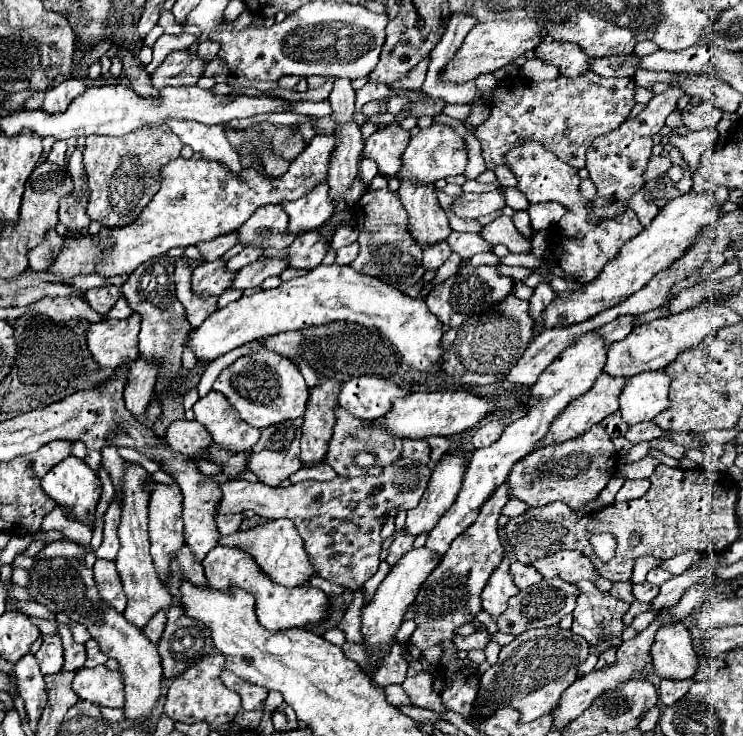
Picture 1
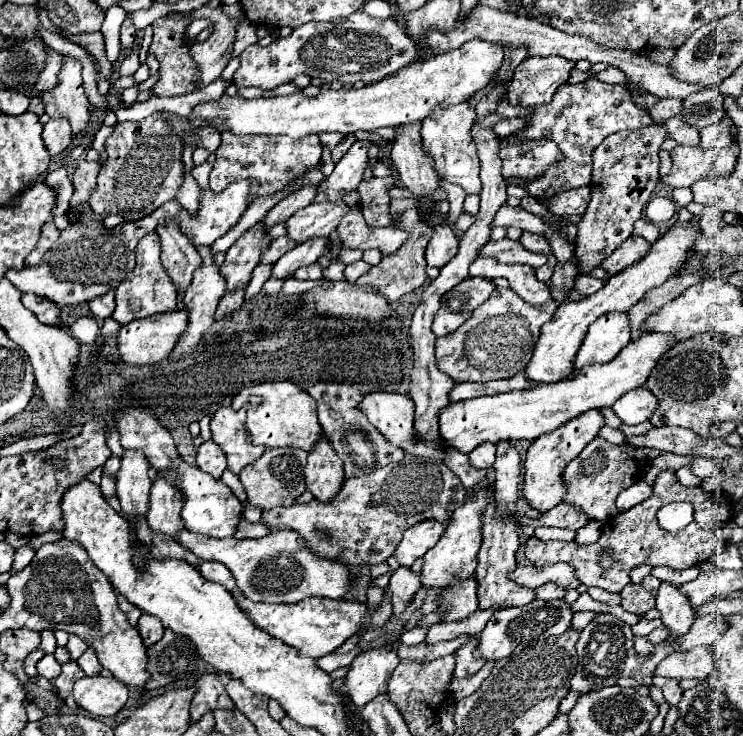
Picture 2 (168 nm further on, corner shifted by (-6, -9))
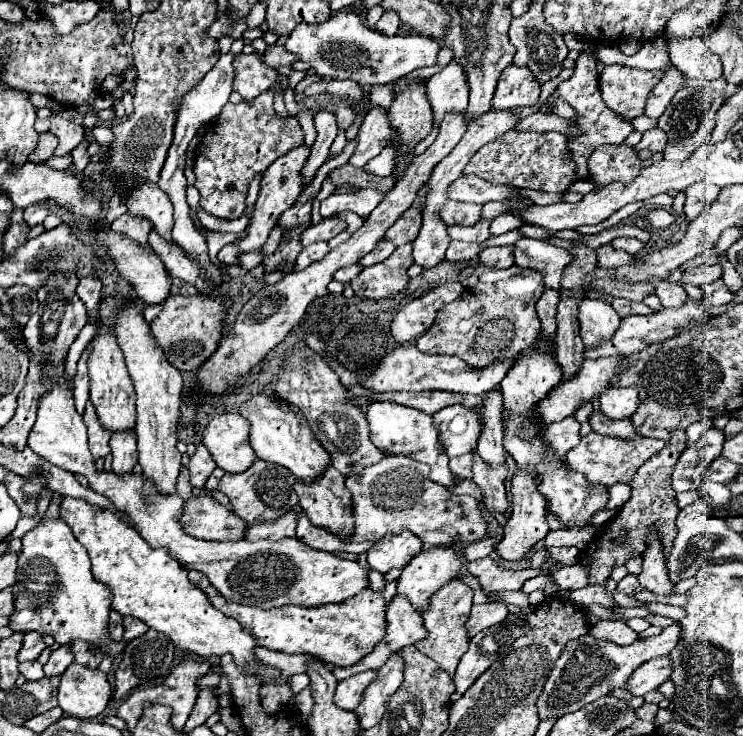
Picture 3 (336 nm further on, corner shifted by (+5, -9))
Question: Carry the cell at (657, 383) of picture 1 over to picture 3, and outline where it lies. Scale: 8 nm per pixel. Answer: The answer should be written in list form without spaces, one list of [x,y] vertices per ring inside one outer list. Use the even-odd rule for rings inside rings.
[[[609,387],[601,397],[601,411],[609,419],[629,419],[639,407],[639,395],[635,389]]]

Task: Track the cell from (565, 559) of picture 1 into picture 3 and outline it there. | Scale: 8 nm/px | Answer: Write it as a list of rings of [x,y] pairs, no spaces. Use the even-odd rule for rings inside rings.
[[[491,557],[471,561],[467,565],[467,571],[479,579],[479,585],[485,595],[495,591],[519,591],[527,579],[543,573],[541,569],[523,569],[523,571],[503,569]]]

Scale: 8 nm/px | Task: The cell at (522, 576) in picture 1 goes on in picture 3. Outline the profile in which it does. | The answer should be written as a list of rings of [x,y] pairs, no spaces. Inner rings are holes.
[[[575,563],[569,567],[561,567],[557,573],[551,575],[555,579],[555,583],[559,585],[559,589],[581,589],[589,585],[589,567],[583,563]]]

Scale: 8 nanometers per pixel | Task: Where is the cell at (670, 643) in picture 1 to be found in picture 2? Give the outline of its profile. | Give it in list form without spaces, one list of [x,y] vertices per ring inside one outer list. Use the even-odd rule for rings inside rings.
[[[662,583],[660,591],[656,595],[656,609],[662,613],[660,619],[670,633],[670,637],[666,641],[676,647],[676,639],[680,635],[686,635],[696,619],[688,599],[680,593],[680,589],[676,585]]]

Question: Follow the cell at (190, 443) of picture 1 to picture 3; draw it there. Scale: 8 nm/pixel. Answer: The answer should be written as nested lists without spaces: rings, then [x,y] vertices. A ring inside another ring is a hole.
[[[199,445],[197,451],[195,451],[195,455],[189,459],[189,465],[187,465],[187,469],[189,469],[189,473],[191,473],[191,485],[203,489],[207,477],[213,473],[215,467],[217,467],[217,465],[215,465],[215,461],[211,459],[211,453],[209,453],[203,445]]]

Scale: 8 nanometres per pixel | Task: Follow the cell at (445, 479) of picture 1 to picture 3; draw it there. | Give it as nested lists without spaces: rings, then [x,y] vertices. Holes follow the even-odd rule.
[[[399,531],[393,535],[385,535],[385,539],[377,541],[369,551],[367,551],[367,563],[371,571],[387,573],[395,567],[405,567],[413,555],[421,551],[423,543],[413,535],[411,531]]]

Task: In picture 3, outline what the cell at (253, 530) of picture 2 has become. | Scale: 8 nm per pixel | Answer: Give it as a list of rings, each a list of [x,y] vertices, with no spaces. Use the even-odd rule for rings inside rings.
[[[289,511],[285,517],[271,521],[271,523],[257,523],[247,529],[245,539],[249,541],[259,541],[259,539],[285,539],[285,537],[295,537],[295,525],[297,525],[297,513]]]

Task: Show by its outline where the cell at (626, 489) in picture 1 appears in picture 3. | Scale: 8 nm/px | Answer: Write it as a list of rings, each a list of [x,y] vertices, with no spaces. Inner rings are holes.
[[[613,485],[609,489],[609,505],[607,509],[621,509],[625,501],[631,497],[631,487],[629,485]]]

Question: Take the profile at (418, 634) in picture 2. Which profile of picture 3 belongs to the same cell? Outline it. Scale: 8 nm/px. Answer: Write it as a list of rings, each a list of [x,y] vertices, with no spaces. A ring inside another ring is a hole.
[[[457,577],[457,579],[451,579],[445,587],[441,587],[441,591],[437,591],[437,595],[431,597],[431,607],[423,613],[423,621],[425,621],[425,629],[429,631],[429,637],[425,641],[417,643],[415,647],[421,653],[425,653],[427,657],[431,657],[449,675],[455,675],[455,667],[457,667],[461,655],[469,647],[465,621],[467,621],[467,615],[473,605],[471,599],[473,599],[473,591]]]

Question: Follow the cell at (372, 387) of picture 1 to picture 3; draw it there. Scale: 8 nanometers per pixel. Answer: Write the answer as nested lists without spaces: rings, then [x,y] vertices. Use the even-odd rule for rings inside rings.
[[[371,403],[367,409],[367,421],[369,421],[369,429],[371,429],[371,443],[379,447],[379,451],[383,451],[385,455],[405,455],[413,461],[421,461],[427,463],[431,467],[429,471],[429,479],[433,479],[435,483],[451,489],[455,485],[455,477],[449,471],[449,457],[445,455],[445,447],[439,441],[439,431],[433,425],[433,417],[411,409],[411,407],[403,407],[397,403]]]

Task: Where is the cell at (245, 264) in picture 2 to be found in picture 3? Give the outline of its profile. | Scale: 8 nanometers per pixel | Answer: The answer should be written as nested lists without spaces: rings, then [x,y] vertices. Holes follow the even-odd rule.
[[[307,145],[295,147],[293,151],[289,151],[289,153],[283,155],[281,159],[273,161],[271,167],[263,173],[261,191],[259,191],[259,199],[257,199],[257,203],[255,203],[253,219],[251,219],[251,223],[249,223],[249,227],[247,227],[247,237],[235,241],[235,243],[241,247],[243,253],[247,253],[247,251],[251,251],[251,249],[263,247],[265,241],[267,241],[267,237],[269,237],[269,231],[275,227],[279,215],[281,215],[285,209],[289,209],[289,207],[297,201],[297,197],[301,195],[301,191],[303,191],[303,185],[301,185],[301,167],[305,165],[305,159],[307,159],[309,151],[311,151],[311,147],[307,147]]]

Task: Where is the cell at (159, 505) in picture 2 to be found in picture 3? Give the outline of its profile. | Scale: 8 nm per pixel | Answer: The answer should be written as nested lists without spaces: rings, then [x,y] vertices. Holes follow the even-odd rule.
[[[123,303],[117,321],[113,325],[117,343],[125,355],[127,369],[131,381],[135,385],[137,395],[137,449],[139,449],[139,465],[143,467],[143,475],[149,477],[159,493],[175,493],[175,481],[181,469],[181,453],[177,451],[177,419],[179,419],[179,403],[183,379],[181,373],[167,363],[161,345],[157,345],[149,323],[143,319],[143,307],[137,303]]]

